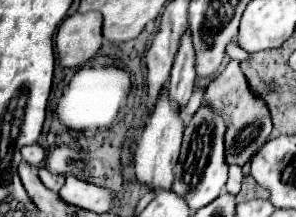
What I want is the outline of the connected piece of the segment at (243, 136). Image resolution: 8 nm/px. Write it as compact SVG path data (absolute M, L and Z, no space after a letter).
M230 61L226 69L206 87L202 103L222 111L222 119L226 119L226 163L242 167L252 159L254 151L258 151L266 143L272 131L272 119L266 103L250 91L238 61Z

